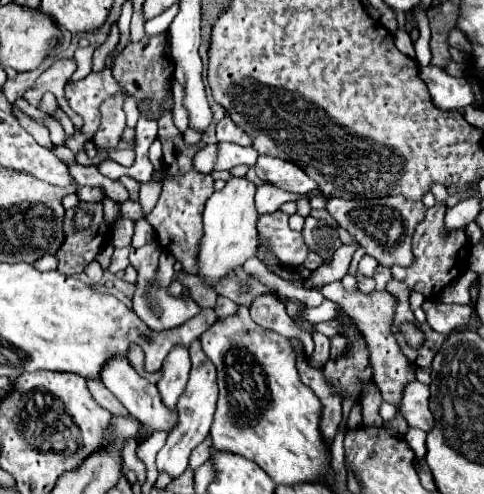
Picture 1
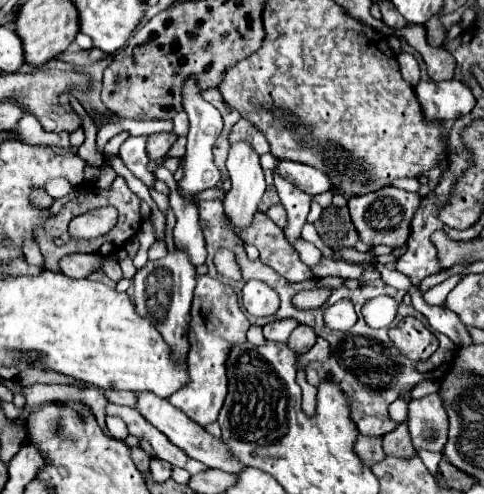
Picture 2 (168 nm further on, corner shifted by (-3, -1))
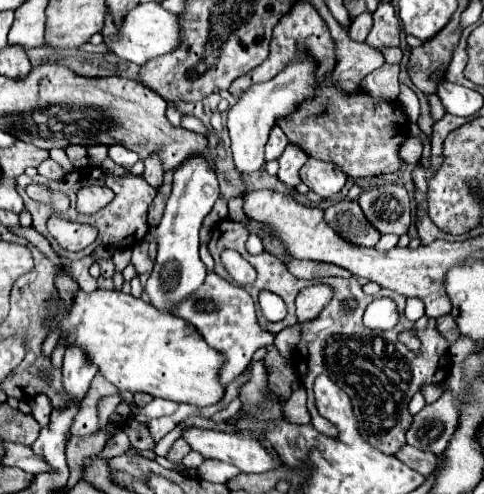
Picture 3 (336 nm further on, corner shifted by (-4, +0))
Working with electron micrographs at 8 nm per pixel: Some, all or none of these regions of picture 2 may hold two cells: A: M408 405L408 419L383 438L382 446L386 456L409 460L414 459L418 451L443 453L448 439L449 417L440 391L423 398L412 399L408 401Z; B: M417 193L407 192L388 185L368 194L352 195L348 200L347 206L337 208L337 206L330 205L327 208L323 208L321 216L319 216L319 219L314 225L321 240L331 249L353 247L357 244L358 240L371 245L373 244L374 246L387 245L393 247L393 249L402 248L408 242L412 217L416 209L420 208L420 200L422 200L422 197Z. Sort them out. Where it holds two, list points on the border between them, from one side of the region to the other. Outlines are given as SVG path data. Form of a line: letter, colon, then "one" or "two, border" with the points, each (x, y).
A: two, border (406, 421), (407, 434), (410, 437), (411, 443), (418, 450)
B: two, border (348, 205), (350, 219), (360, 239)

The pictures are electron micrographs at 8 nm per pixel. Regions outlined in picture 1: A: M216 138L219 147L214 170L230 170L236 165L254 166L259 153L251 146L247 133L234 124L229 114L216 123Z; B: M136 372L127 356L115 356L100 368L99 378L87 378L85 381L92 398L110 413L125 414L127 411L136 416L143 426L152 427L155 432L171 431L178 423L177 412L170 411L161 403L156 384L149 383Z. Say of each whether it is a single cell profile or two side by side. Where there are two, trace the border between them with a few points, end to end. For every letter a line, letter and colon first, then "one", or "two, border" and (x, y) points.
A: two, border (218, 143), (228, 141), (250, 146)
B: two, border (99, 377), (107, 390), (126, 410)

